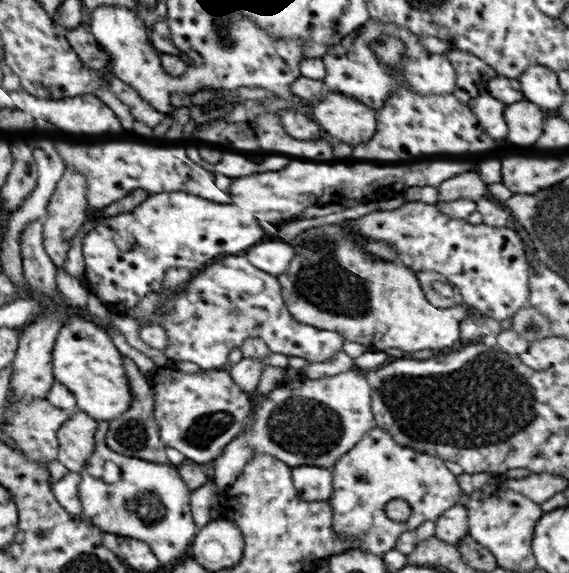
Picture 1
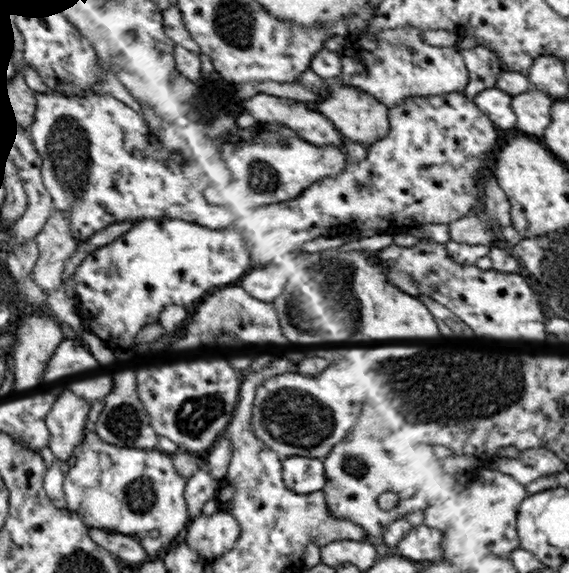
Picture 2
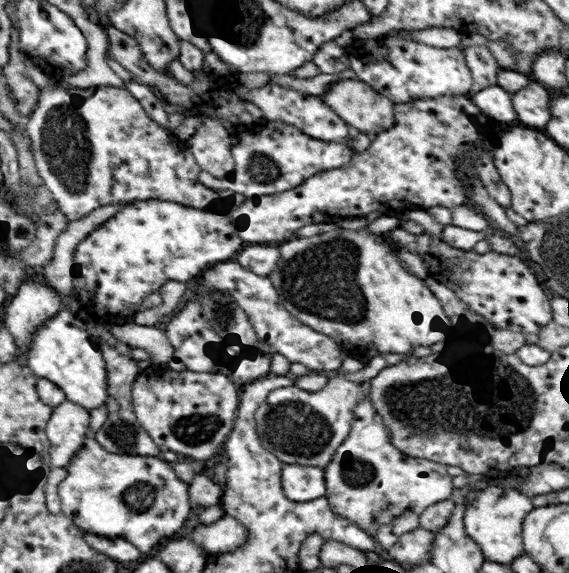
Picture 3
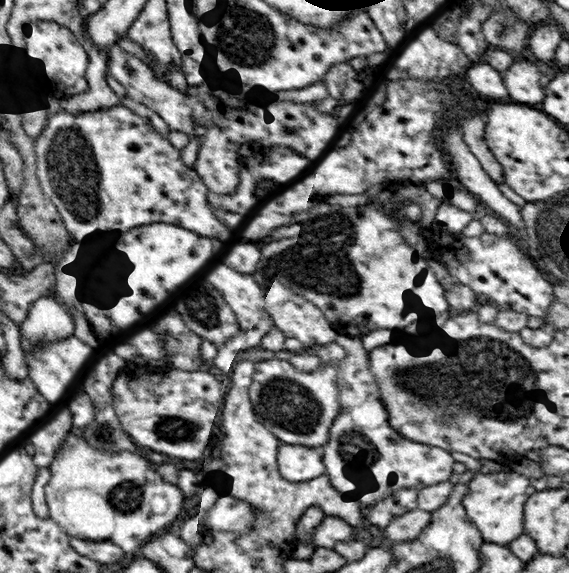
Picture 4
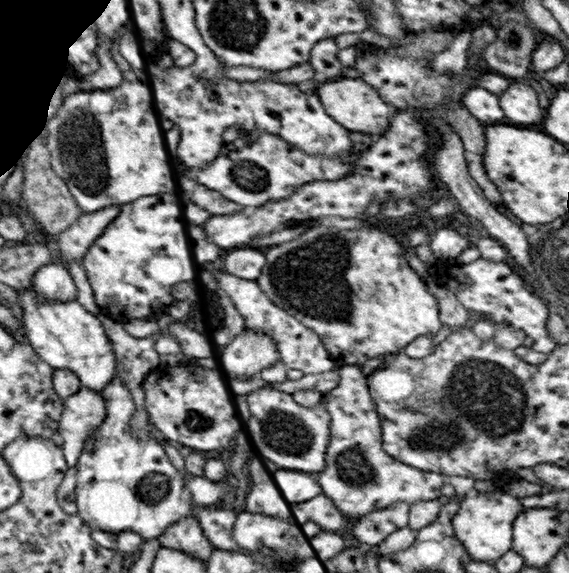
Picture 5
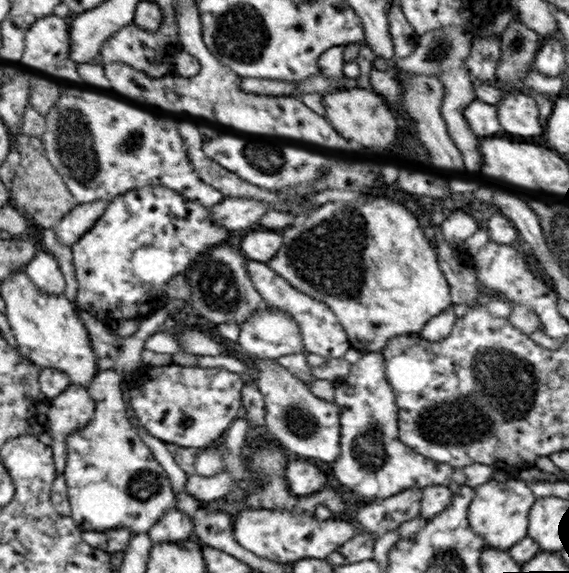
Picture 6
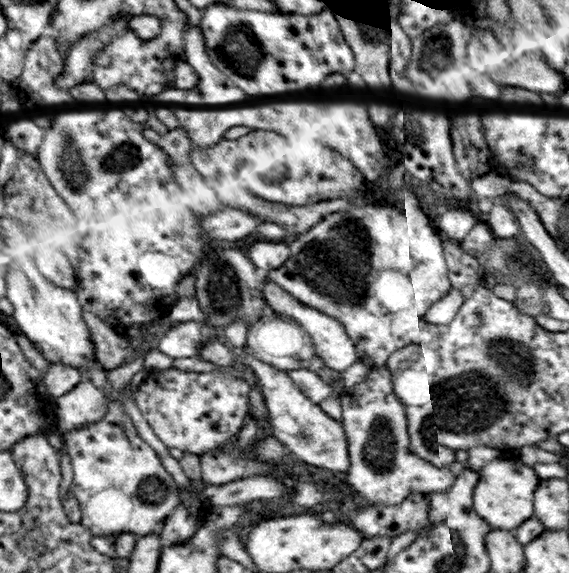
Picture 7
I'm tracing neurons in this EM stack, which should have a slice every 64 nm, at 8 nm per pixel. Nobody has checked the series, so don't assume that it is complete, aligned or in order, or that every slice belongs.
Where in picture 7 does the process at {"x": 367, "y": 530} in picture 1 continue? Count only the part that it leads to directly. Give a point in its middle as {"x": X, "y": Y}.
{"x": 382, "y": 470}

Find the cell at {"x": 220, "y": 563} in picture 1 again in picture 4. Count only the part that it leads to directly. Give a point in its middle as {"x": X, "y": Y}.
{"x": 230, "y": 515}

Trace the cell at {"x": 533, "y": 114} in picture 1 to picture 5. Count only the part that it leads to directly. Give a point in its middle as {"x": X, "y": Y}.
{"x": 520, "y": 104}

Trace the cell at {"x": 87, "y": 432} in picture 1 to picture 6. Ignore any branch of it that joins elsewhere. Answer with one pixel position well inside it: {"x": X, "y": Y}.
{"x": 72, "y": 410}

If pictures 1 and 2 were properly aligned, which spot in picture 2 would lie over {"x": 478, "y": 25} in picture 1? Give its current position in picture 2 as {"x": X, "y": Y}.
{"x": 488, "y": 20}

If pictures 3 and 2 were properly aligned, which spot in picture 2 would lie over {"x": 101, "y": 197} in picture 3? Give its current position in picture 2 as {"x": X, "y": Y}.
{"x": 106, "y": 215}

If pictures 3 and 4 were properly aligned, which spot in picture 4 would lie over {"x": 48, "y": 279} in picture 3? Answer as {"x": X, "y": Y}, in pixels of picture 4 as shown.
{"x": 58, "y": 304}

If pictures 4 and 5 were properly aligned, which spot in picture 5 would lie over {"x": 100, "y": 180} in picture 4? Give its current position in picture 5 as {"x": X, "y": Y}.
{"x": 107, "y": 154}

